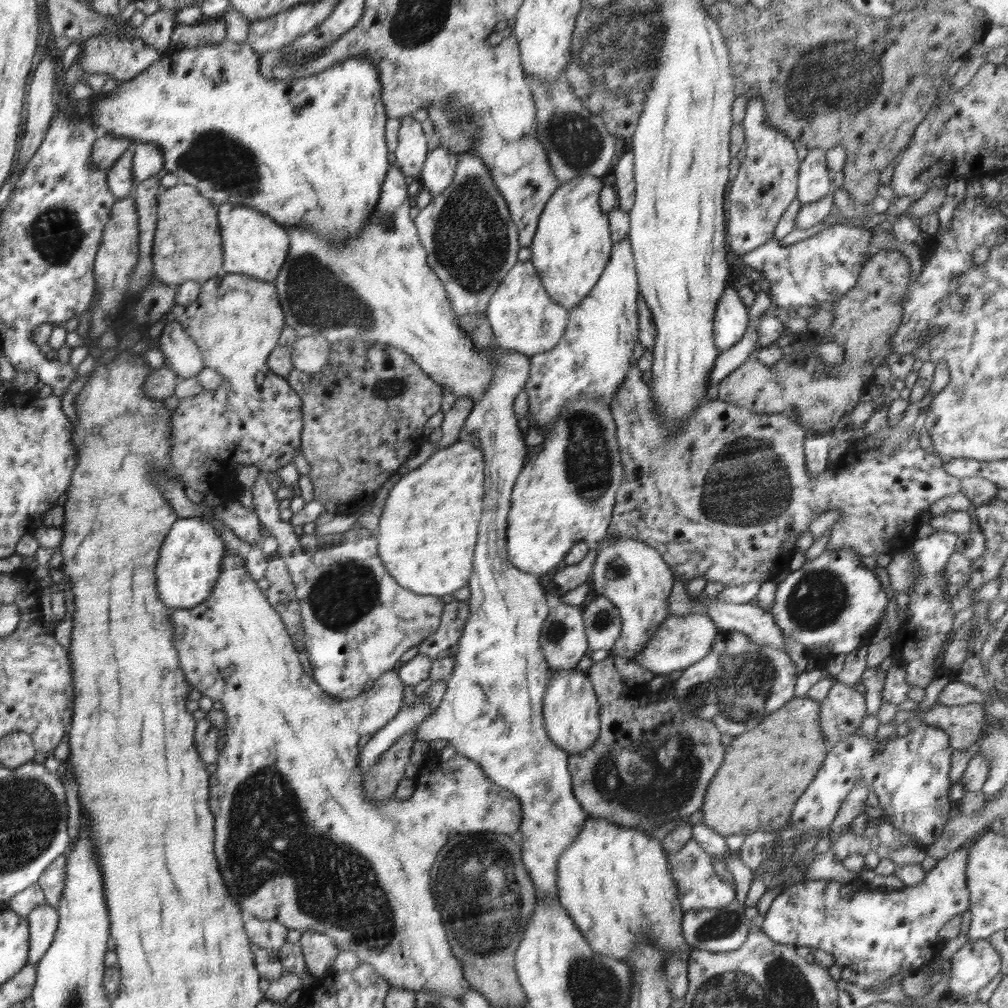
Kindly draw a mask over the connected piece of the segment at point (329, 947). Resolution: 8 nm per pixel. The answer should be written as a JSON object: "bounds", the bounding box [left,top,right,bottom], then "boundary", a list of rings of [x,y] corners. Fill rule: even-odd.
{"bounds":[298,933,340,978],"boundary":[[[302,933],[298,940],[306,969],[316,978],[333,970],[333,964],[340,953],[330,935],[324,933]]]}

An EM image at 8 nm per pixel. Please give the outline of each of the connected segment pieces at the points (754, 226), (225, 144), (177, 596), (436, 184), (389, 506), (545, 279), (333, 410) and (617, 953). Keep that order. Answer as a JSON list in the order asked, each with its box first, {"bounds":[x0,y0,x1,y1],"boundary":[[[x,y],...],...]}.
[{"bounds":[726,96,799,257],"boundary":[[[760,96],[747,102],[745,118],[741,123],[746,146],[746,157],[728,191],[726,232],[733,253],[740,257],[762,246],[773,238],[782,214],[797,197],[799,163],[798,146],[775,126],[767,122],[765,105]]]},{"bounds":[90,40,392,243],"boundary":[[[228,40],[221,44],[202,46],[192,50],[182,50],[176,54],[162,54],[160,60],[154,62],[144,72],[134,76],[132,80],[124,81],[116,90],[108,89],[102,97],[91,99],[90,120],[98,124],[104,133],[112,133],[116,137],[128,137],[134,145],[138,143],[156,143],[162,149],[164,155],[164,170],[178,176],[182,183],[188,183],[200,192],[200,195],[220,203],[234,203],[246,207],[258,209],[268,213],[276,223],[286,228],[290,225],[302,225],[304,229],[312,226],[314,231],[328,237],[330,243],[340,243],[356,235],[356,231],[366,223],[366,219],[372,215],[378,197],[380,187],[384,183],[388,167],[392,164],[391,154],[385,141],[385,125],[389,120],[386,115],[384,103],[382,103],[382,83],[378,67],[373,64],[371,58],[366,56],[352,56],[340,61],[328,69],[315,75],[302,77],[295,80],[266,80],[260,75],[260,54],[245,43],[234,43]]]},{"bounds":[156,517,226,610],"boundary":[[[201,517],[179,518],[162,542],[159,562],[156,564],[156,588],[159,590],[161,602],[172,610],[192,609],[203,604],[212,593],[212,588],[222,572],[222,558],[226,552],[222,536],[211,522],[205,522]]]},{"bounds":[421,145,458,197],"boundary":[[[438,145],[428,151],[424,166],[422,167],[421,186],[426,188],[432,197],[442,193],[454,179],[458,158],[452,149]]]},{"bounds":[375,441,485,598],"boundary":[[[456,441],[434,452],[392,488],[375,532],[378,554],[390,576],[415,594],[442,598],[467,586],[482,516],[485,463],[475,441]]]},{"bounds":[529,174,613,312],"boundary":[[[582,174],[570,179],[568,182],[561,183],[561,186],[552,193],[552,197],[546,201],[532,244],[529,246],[531,262],[538,271],[542,286],[550,295],[550,299],[564,305],[568,312],[592,291],[608,263],[610,253],[612,253],[613,242],[609,229],[609,220],[600,208],[599,203],[599,190],[602,190],[604,184],[603,177],[592,174]]]},{"bounds":[286,340,442,517],"boundary":[[[356,340],[334,343],[330,347],[330,354],[326,364],[318,372],[307,373],[298,369],[292,369],[292,372],[287,374],[286,380],[294,389],[294,392],[302,399],[304,416],[300,447],[306,462],[310,465],[309,477],[312,485],[314,485],[314,499],[318,500],[328,512],[331,512],[332,517],[354,514],[363,507],[370,507],[383,484],[396,474],[401,466],[406,463],[410,454],[427,440],[422,428],[433,414],[441,410],[442,385],[438,385],[428,373],[425,373],[406,351],[386,343],[370,343],[368,341]]]},{"bounds":[556,815,690,963],"boundary":[[[589,815],[582,823],[582,831],[558,859],[556,884],[559,903],[594,953],[628,963],[635,944],[645,937],[659,944],[667,959],[673,952],[690,954],[682,934],[683,910],[665,853],[661,841],[644,831]]]}]

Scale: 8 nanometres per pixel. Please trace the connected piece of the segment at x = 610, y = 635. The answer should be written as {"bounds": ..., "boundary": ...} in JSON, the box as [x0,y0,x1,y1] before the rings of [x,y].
{"bounds":[583,595,622,651],"boundary":[[[598,595],[583,609],[584,633],[590,651],[611,650],[622,632],[622,617],[615,605]]]}

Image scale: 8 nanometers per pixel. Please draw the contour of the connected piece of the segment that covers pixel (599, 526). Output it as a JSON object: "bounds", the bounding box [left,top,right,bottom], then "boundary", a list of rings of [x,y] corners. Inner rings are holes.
{"bounds":[506,395,624,575],"boundary":[[[582,395],[568,399],[564,409],[560,409],[560,415],[554,419],[554,427],[544,437],[540,445],[542,451],[535,457],[528,457],[516,480],[511,495],[506,542],[512,565],[535,575],[552,571],[576,543],[593,545],[607,536],[616,504],[615,495],[624,477],[624,465],[616,440],[616,421],[606,403]]]}

